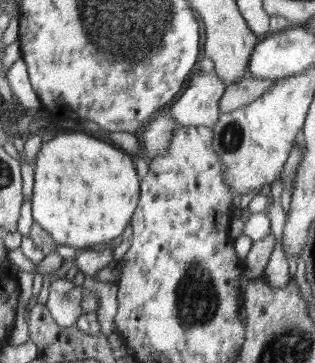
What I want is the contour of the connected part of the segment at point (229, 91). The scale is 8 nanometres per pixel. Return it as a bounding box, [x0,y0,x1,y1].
[219,73,275,114]

